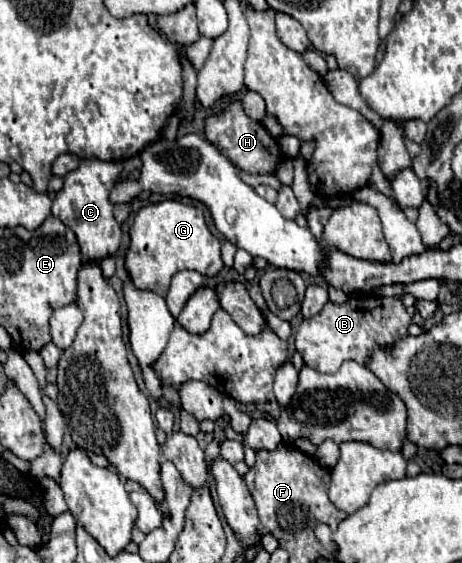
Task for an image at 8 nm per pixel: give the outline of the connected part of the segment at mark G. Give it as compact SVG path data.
M162 200L138 210L130 226L130 248L126 250L126 270L138 290L152 290L160 296L168 292L170 278L180 270L196 270L202 276L216 276L222 270L220 242L210 234L200 208Z

